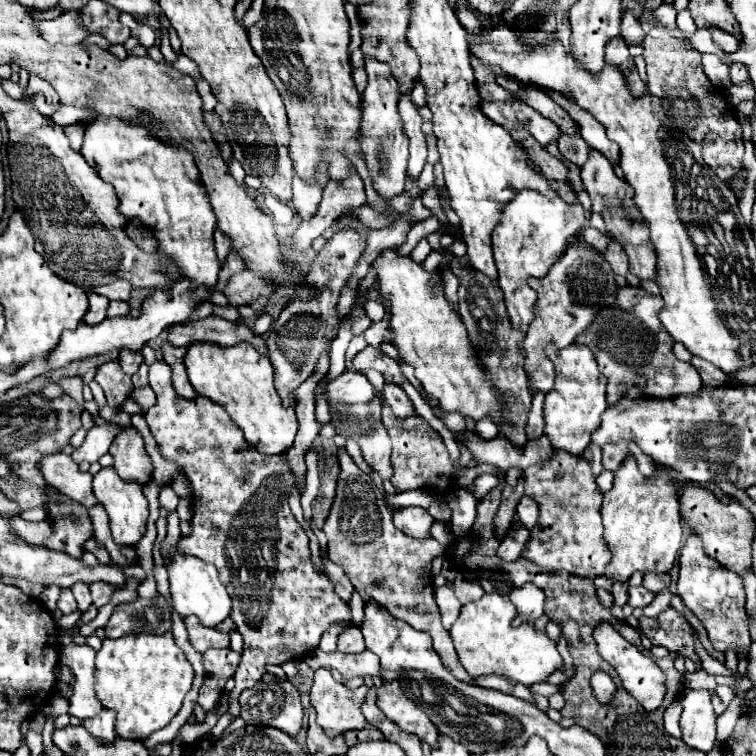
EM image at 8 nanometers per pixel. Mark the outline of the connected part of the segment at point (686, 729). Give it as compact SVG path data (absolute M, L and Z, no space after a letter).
M687 690L681 696L681 730L683 742L695 750L709 752L715 746L715 722L717 714L711 706L709 690Z

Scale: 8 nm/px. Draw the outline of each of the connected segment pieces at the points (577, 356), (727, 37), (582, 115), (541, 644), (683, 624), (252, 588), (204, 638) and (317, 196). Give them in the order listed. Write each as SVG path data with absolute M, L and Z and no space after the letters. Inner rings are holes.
M571 344L561 348L557 358L551 358L555 364L555 388L545 396L545 436L559 450L571 454L583 454L589 446L591 434L601 424L601 414L607 408L605 402L605 376L599 372L593 352L583 344Z
M713 30L713 40L725 50L725 52L737 52L739 50L739 40L733 38L731 34L723 30Z
M549 90L549 94L551 94L551 98L553 98L559 106L563 106L563 108L569 112L569 116L579 124L581 136L583 136L595 150L599 150L601 154L605 154L605 156L611 160L611 164L617 164L617 160L619 160L619 146L607 138L603 124L597 122L589 112L581 110L581 108L579 108L573 100L569 100L567 96L563 96L563 94L559 94L559 92L553 92L553 90Z
M483 594L477 602L469 602L461 608L457 622L451 626L449 634L453 638L459 664L471 676L499 674L507 676L511 682L521 682L531 686L535 682L545 682L551 672L561 668L563 660L557 652L555 642L551 642L545 632L535 632L531 624L511 626L515 618L515 606L509 596Z
M673 608L661 612L657 618L647 618L641 616L639 618L639 630L641 634L645 634L653 644L663 644L667 648L675 648L683 654L693 654L693 628L689 626L687 620L679 618L677 612ZM655 628L657 634L665 634L665 636L655 636ZM653 630L653 634L651 634Z
M165 362L151 364L149 384L157 394L155 406L145 412L149 430L161 446L161 454L167 460L175 460L193 486L193 532L189 538L179 540L179 548L215 564L219 578L233 600L231 618L243 636L243 652L233 677L235 687L229 698L229 712L233 718L237 718L240 714L238 699L241 690L261 681L267 664L283 664L287 660L305 658L319 646L323 634L333 624L351 628L351 606L339 598L331 578L325 572L317 572L313 568L309 538L289 508L289 488L295 486L295 474L289 468L287 456L259 454L243 438L241 430L233 426L227 412L215 402L203 396L193 400L179 396L171 386L171 368Z
M187 616L183 622L189 632L189 642L197 652L207 652L211 648L229 646L229 634L219 632L217 628L203 628L203 624L199 624L197 616Z
M319 164L319 174L313 180L313 184L305 184L297 176L293 178L293 206L301 214L303 220L307 220L307 218L311 218L315 214L317 204L321 200L321 192L323 192L327 182L329 180L327 180L323 164Z

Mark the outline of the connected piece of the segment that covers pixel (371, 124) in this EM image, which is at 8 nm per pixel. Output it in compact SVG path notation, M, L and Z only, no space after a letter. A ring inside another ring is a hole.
M365 56L365 70L369 74L369 80L367 80L367 88L363 92L363 120L361 120L363 140L361 140L361 148L365 154L369 174L373 178L375 190L383 198L393 198L393 196L403 192L405 174L407 174L407 158L409 158L409 150L407 150L409 140L407 140L407 134L403 132L403 122L401 122L399 110L397 110L399 84L395 84L395 76L391 76L391 68L387 68L387 64L383 64L371 56ZM381 152L385 152L385 156L389 160L389 168L385 172L381 172L381 168L379 168L379 154Z

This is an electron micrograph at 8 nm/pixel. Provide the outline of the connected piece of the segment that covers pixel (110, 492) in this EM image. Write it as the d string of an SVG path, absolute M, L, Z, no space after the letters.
M101 468L95 476L93 476L93 492L97 496L99 502L105 504L105 510L109 512L109 520L111 520L111 532L117 544L123 546L135 546L141 536L145 534L145 524L147 524L147 498L143 496L143 488L135 482L125 482L123 478L119 478L119 474L113 468Z

